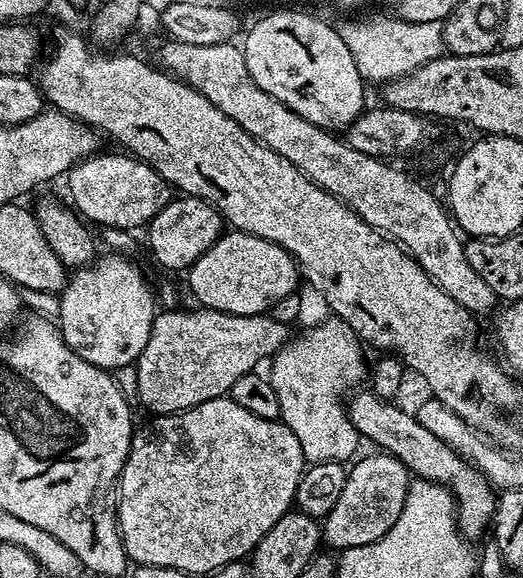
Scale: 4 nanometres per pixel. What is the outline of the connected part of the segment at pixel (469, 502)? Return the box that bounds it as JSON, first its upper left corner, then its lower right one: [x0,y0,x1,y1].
[346,389,496,541]

